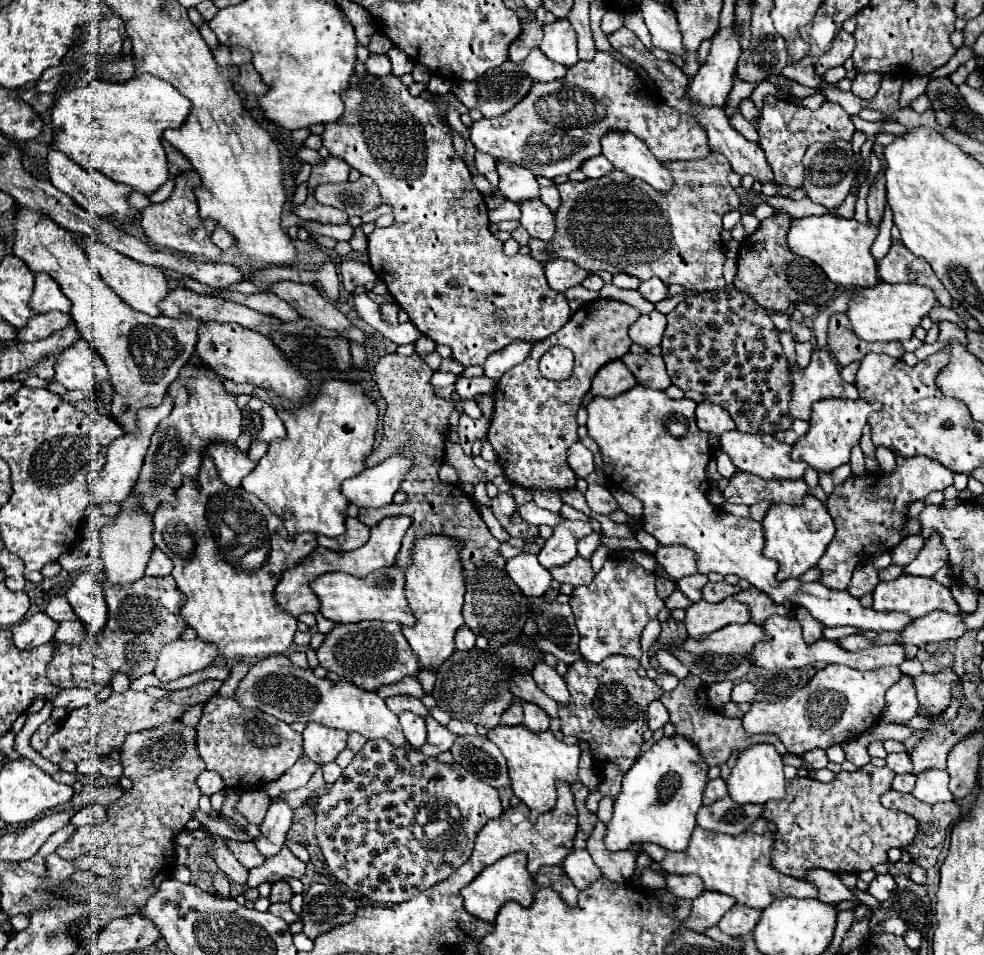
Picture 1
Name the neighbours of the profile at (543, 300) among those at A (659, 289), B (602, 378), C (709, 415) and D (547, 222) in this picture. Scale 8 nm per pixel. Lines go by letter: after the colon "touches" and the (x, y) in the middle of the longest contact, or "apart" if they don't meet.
A: apart
B: apart
C: apart
D: apart

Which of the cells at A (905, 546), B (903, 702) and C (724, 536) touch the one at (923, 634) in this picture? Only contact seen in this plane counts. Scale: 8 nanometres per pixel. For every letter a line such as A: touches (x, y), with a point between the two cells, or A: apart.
A: apart
B: apart
C: touches (906, 627)

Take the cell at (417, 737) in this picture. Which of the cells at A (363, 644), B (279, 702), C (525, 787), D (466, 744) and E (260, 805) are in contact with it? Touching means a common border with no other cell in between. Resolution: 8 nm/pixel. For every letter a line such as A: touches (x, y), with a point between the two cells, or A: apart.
A: apart
B: touches (401, 730)
C: apart
D: apart
E: apart

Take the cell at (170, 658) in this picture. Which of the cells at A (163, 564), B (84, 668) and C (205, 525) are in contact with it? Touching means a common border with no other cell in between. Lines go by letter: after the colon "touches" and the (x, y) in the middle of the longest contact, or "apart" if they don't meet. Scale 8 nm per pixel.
A: apart
B: touches (160, 651)
C: touches (210, 642)

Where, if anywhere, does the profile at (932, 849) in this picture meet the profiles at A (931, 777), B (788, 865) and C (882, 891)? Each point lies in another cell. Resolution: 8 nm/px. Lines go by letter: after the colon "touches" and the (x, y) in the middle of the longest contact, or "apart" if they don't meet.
A: touches (929, 802)
B: touches (902, 812)
C: apart

